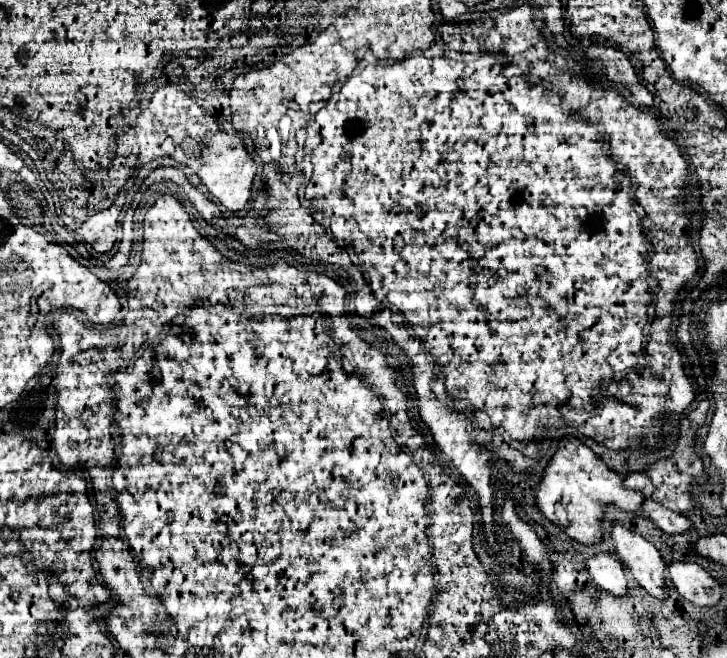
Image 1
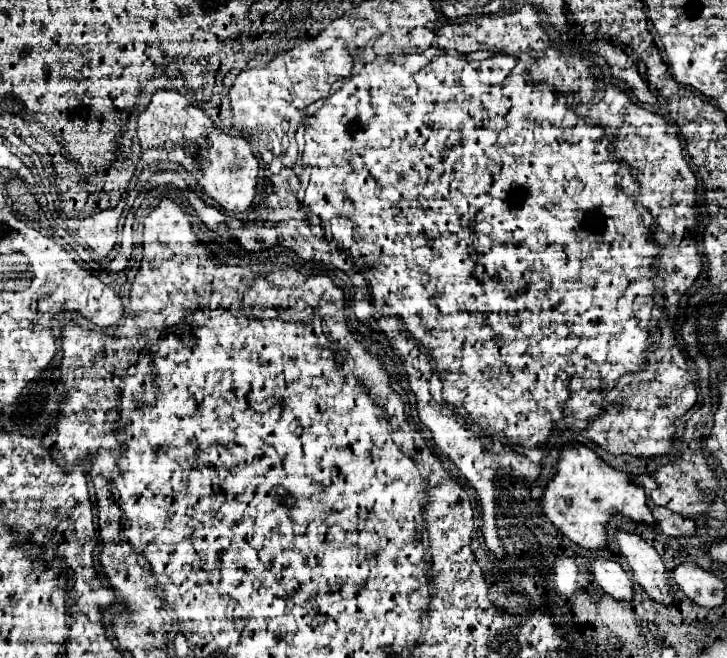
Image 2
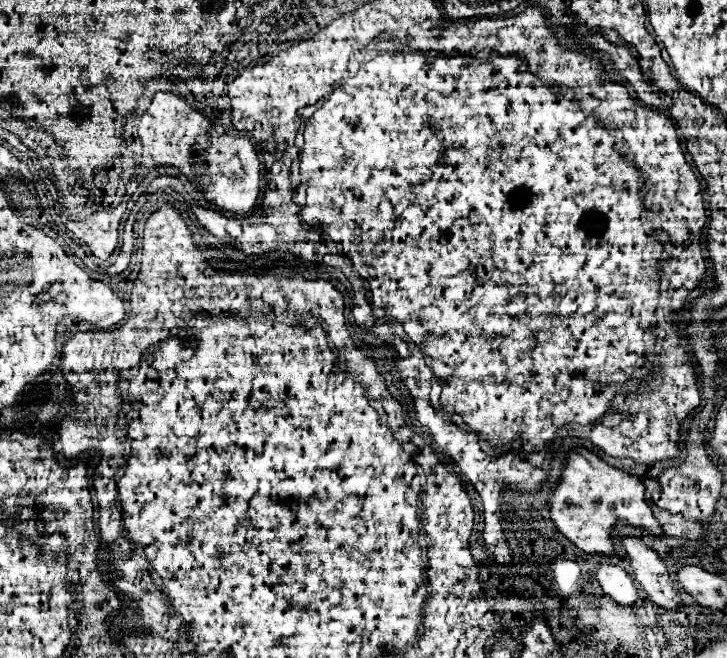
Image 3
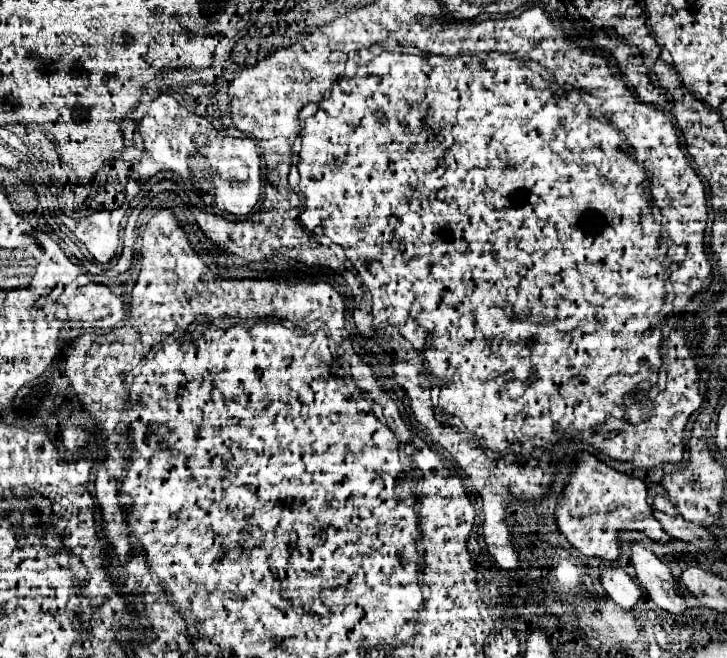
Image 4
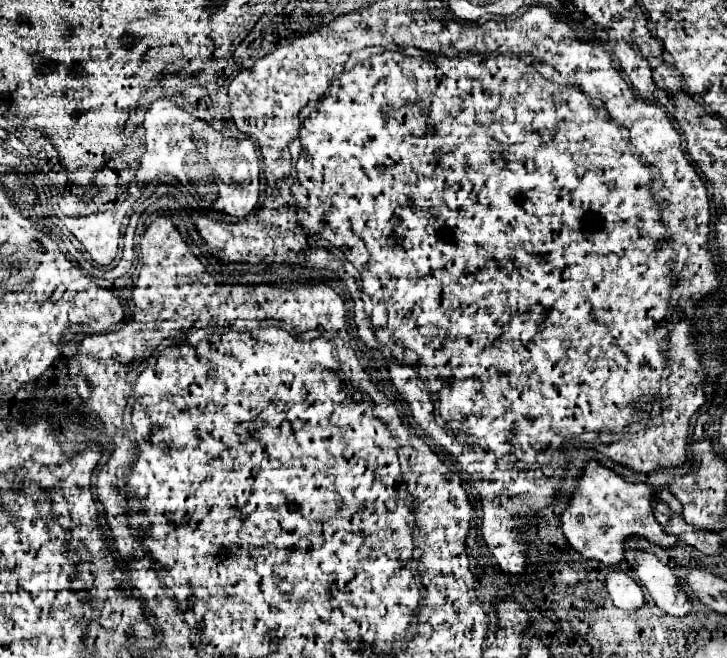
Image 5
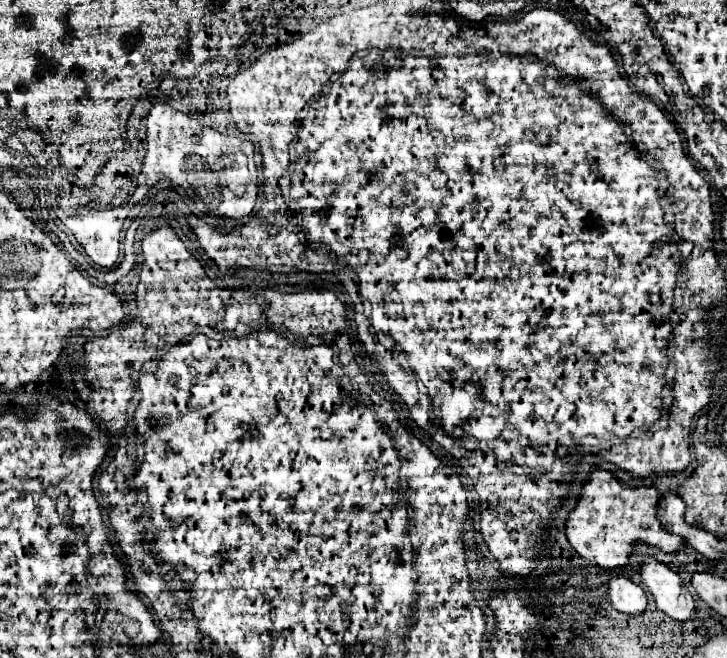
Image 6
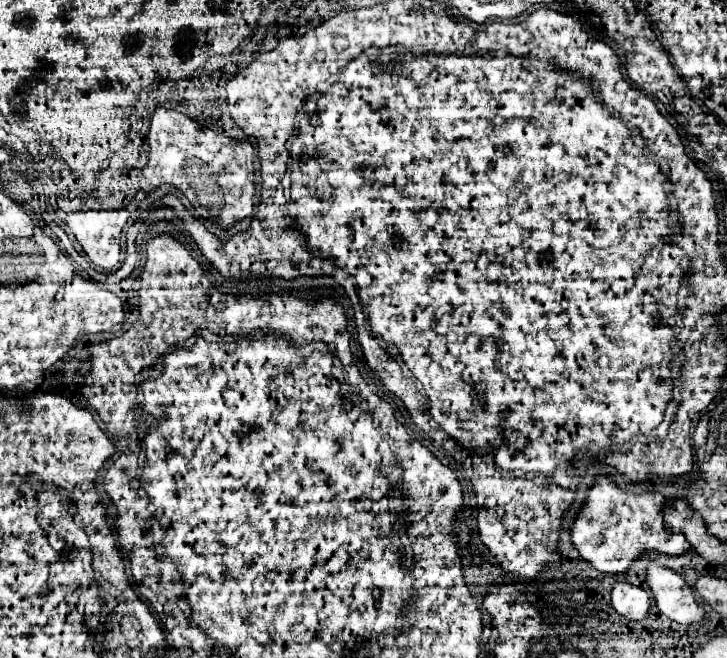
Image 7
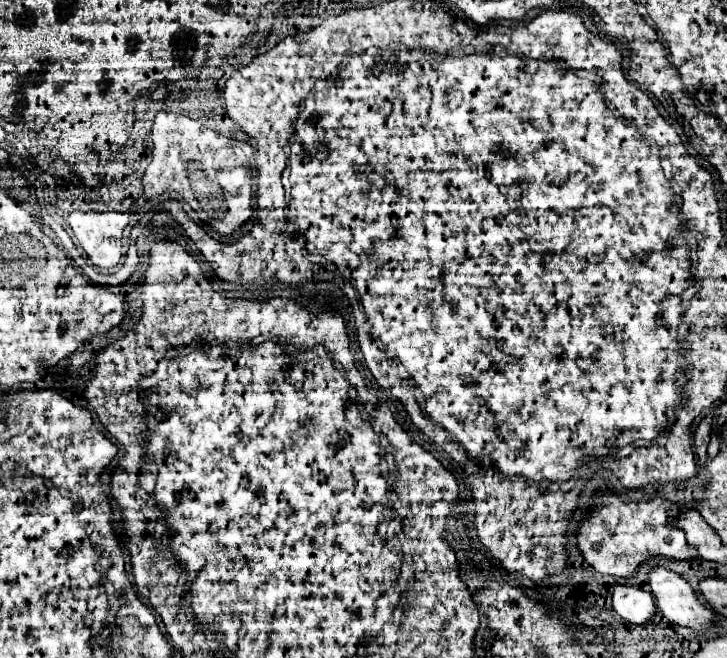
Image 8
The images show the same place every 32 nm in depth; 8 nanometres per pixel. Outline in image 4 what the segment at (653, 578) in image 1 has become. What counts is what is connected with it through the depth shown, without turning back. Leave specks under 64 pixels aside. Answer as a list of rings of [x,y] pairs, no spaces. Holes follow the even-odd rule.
[[[630,542],[630,552],[632,552],[632,566],[634,566],[634,576],[638,584],[646,590],[648,598],[662,610],[668,610],[672,614],[684,612],[688,606],[678,592],[676,580],[670,574],[670,568],[654,554],[650,552],[644,544]]]

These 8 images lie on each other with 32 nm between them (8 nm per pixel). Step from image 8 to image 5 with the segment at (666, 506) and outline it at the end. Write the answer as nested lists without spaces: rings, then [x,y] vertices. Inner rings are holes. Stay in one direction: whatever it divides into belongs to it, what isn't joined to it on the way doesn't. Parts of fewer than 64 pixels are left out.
[[[590,460],[576,478],[576,488],[564,512],[560,514],[560,526],[566,540],[584,558],[600,560],[604,566],[616,566],[624,558],[624,538],[630,534],[646,536],[652,544],[662,548],[674,546],[676,536],[666,534],[654,518],[654,510],[650,506],[652,492],[652,486],[642,482],[628,482],[614,470]]]

